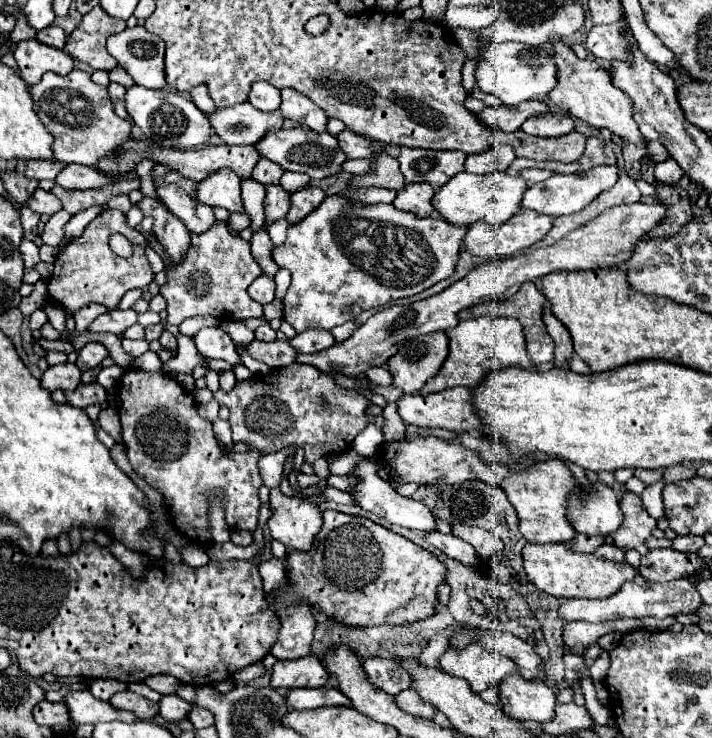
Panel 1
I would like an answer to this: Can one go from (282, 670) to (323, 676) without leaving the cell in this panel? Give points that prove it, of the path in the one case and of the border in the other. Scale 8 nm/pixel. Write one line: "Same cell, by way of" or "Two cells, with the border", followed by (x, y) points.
Same cell, by way of (323, 675)

